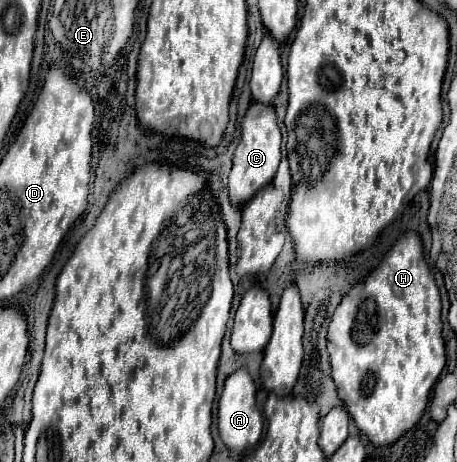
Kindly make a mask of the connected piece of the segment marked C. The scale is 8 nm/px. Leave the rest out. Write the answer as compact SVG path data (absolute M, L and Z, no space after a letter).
M254 101L242 119L242 135L240 135L240 143L234 151L232 171L228 177L228 193L230 193L232 203L242 205L260 187L264 187L266 183L270 183L274 179L274 173L280 163L280 143L282 143L282 135L280 135L280 129L276 123L276 113L274 113L272 105L260 105L258 101Z

